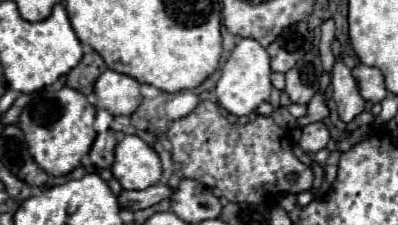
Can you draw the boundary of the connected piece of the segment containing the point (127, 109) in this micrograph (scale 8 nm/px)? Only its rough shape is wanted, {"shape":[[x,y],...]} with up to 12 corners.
{"shape":[[106,69],[96,85],[98,109],[132,115],[140,83]]}

